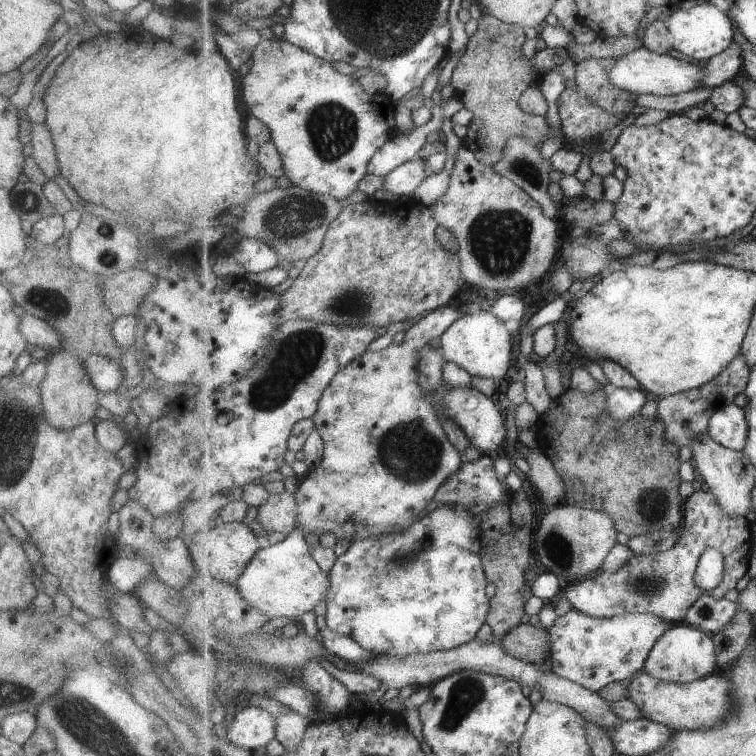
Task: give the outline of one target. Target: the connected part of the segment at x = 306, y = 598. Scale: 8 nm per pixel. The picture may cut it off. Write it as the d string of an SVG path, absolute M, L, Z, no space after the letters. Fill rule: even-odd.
M298 527L281 543L263 548L236 584L250 604L269 614L271 619L300 619L306 612L314 612L322 602L329 604L333 590L332 574L314 558L306 535L305 530Z

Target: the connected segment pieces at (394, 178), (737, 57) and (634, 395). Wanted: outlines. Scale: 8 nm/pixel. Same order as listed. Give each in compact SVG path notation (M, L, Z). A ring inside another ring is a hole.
M416 157L399 166L387 176L387 181L382 189L403 196L412 196L413 192L430 178L426 157Z
M735 40L722 54L704 64L707 77L700 89L722 86L744 73L744 53L744 47Z
M612 388L609 395L608 412L619 421L630 420L640 413L648 402L647 391L633 388Z

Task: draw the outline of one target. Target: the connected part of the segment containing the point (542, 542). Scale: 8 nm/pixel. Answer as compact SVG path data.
M569 502L552 509L542 520L536 532L536 552L549 571L561 578L566 588L571 582L599 573L608 552L620 536L613 516L604 511L585 509Z

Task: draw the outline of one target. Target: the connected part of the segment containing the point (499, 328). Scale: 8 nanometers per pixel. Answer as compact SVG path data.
M490 308L475 314L466 312L441 338L446 360L462 365L462 368L468 370L473 376L493 378L497 382L508 372L514 372L516 369L515 361L512 358L512 352L514 352L512 350L514 348L512 330Z

